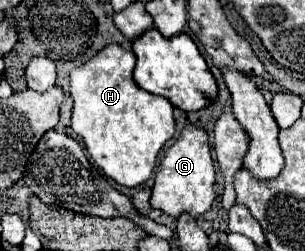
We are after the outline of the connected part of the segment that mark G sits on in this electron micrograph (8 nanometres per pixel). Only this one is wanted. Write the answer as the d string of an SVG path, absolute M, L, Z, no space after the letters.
M186 126L182 130L182 136L176 140L176 144L166 150L158 166L150 204L152 208L162 210L172 218L178 218L182 212L188 212L192 218L198 220L212 206L216 198L214 178L216 178L216 170L210 156L210 144L206 132L196 126Z

